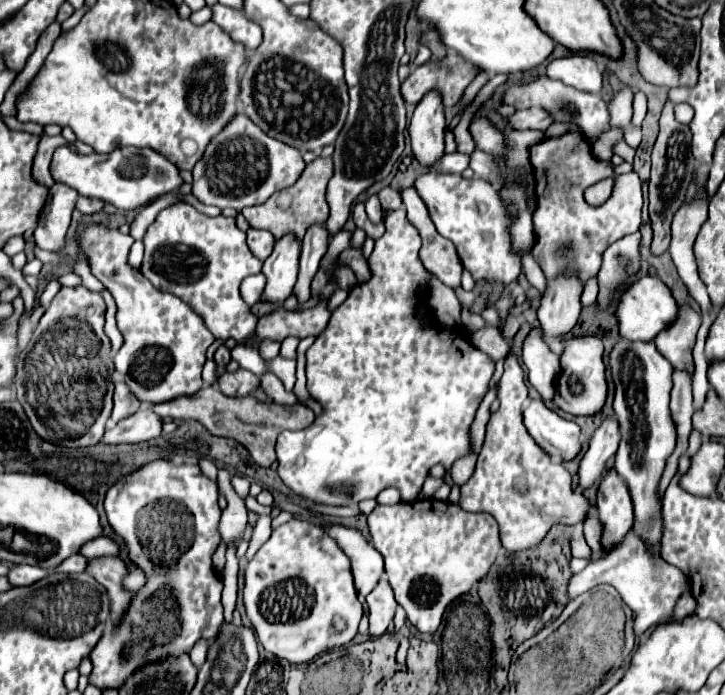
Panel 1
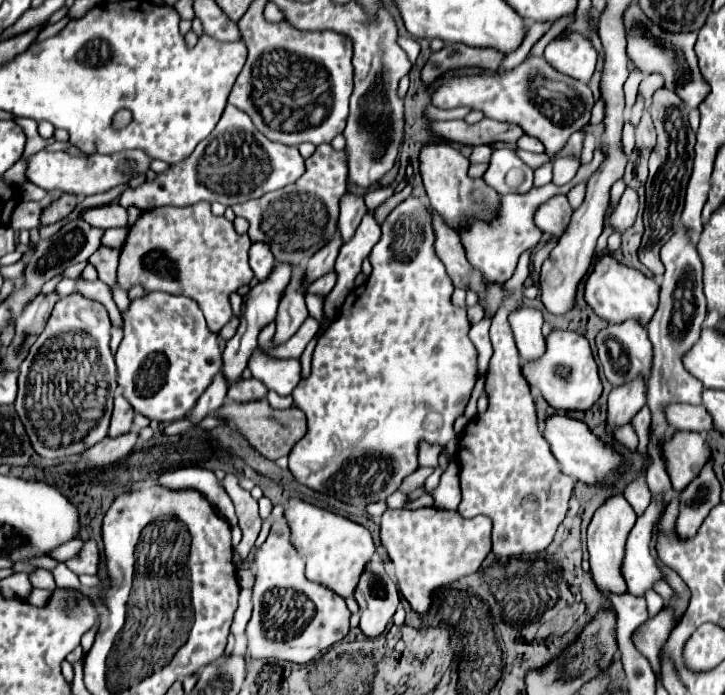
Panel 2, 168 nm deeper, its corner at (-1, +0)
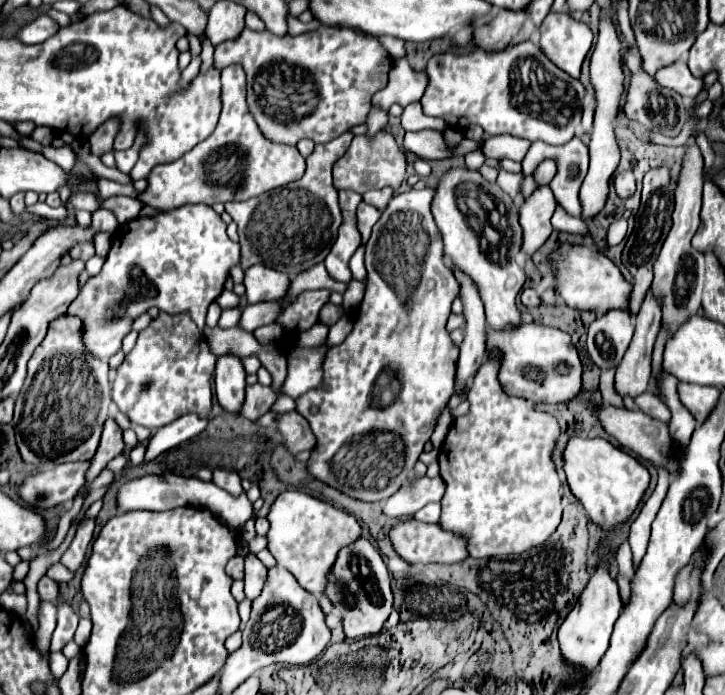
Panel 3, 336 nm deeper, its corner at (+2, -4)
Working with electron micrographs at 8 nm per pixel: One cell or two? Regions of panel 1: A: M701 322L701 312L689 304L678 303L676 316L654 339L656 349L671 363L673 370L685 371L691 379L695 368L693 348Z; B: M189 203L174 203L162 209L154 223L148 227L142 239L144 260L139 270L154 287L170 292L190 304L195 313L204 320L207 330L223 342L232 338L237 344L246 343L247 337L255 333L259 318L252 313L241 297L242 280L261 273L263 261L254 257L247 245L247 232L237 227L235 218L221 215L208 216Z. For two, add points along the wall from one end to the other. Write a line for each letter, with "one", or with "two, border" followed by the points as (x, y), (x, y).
A: one
B: one

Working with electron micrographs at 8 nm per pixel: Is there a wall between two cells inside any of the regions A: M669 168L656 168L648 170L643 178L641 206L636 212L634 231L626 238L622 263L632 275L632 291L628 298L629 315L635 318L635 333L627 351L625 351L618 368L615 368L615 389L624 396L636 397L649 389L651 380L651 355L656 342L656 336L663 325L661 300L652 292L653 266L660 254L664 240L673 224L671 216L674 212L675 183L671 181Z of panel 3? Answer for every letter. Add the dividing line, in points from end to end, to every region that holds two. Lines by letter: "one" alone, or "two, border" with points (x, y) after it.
A: two, border (651, 288), (645, 293), (634, 315), (635, 317)

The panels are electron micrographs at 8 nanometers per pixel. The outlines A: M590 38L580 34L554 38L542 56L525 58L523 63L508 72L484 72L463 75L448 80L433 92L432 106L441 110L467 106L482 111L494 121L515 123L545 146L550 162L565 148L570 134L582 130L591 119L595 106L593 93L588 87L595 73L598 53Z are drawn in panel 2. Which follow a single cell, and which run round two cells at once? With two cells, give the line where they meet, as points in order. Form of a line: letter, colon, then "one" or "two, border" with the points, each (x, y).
A: two, border (542, 55), (560, 72), (572, 78), (577, 78), (586, 84)

